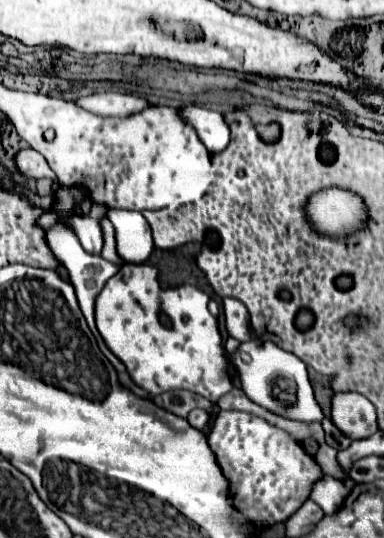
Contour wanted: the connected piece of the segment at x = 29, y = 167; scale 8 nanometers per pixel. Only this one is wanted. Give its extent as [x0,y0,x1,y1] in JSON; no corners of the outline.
[16,149,54,179]

